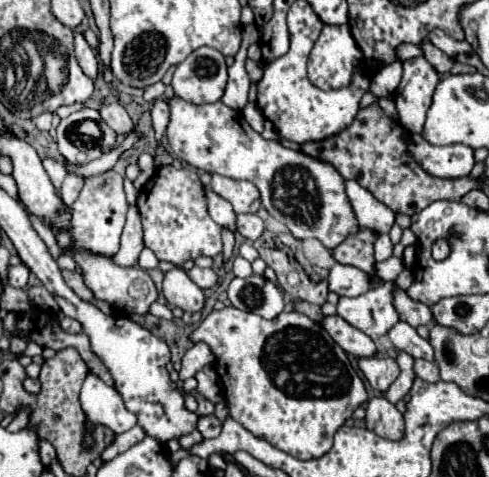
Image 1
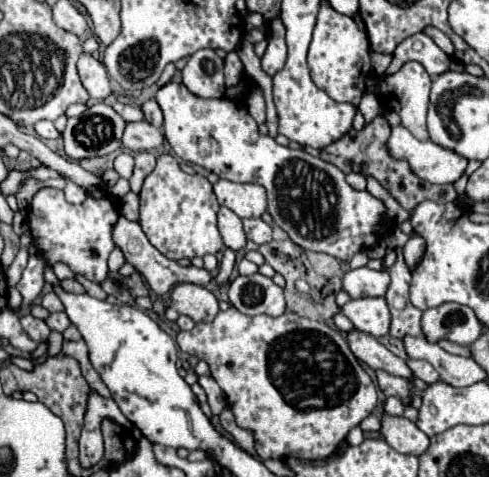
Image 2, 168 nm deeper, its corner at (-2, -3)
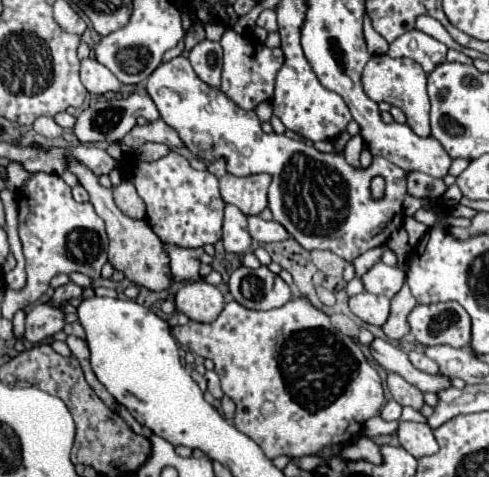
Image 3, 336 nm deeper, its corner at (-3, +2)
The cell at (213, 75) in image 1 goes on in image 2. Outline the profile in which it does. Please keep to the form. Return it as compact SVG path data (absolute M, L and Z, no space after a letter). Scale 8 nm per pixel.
M209 48L197 50L193 56L189 56L181 74L183 74L183 84L191 94L199 98L225 96L223 60L215 54L215 50Z

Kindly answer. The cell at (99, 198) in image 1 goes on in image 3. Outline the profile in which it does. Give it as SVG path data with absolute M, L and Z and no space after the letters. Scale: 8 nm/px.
M34 173L18 191L18 231L26 257L26 287L22 291L4 292L2 317L12 319L14 313L30 303L38 301L48 291L50 279L58 273L70 275L72 271L84 273L92 279L100 277L100 269L106 263L108 237L104 221L96 215L92 203L76 203L70 187L60 175Z

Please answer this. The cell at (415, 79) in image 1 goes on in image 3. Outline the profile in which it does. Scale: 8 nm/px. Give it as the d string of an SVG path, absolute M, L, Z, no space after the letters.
M372 55L372 59L364 67L364 91L372 101L386 101L394 107L400 107L406 117L412 131L420 137L430 135L430 101L426 93L426 73L422 67L412 59L392 59L390 55Z

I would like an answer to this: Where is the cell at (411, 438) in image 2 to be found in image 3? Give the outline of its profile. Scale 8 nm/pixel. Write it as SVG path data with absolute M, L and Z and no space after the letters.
M402 421L398 425L398 431L396 431L398 439L400 439L400 445L410 453L414 455L416 459L420 457L426 457L426 455L434 455L438 453L438 443L432 435L432 429L430 425L424 425L424 423L412 423L412 421Z

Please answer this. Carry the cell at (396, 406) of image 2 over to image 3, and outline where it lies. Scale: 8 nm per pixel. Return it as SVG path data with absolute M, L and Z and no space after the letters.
M392 399L392 401L388 401L388 403L382 407L380 417L382 417L384 421L398 421L398 419L400 419L400 413L402 413L402 405L398 405L398 403Z

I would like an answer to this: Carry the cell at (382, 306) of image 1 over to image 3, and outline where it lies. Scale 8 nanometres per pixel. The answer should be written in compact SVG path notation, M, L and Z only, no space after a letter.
M368 291L350 297L350 311L370 325L384 325L390 313L390 299Z

